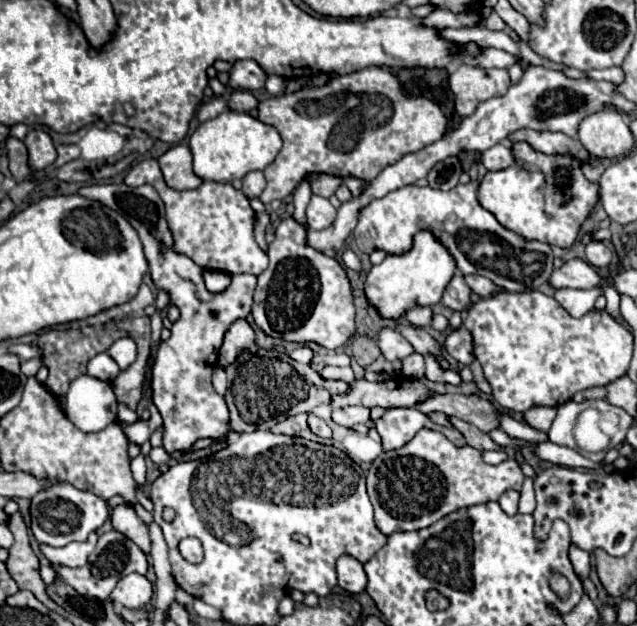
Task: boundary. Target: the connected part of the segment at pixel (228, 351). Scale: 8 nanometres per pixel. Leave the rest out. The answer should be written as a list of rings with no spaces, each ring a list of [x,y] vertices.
[[[245,318],[235,320],[231,328],[225,332],[225,342],[219,348],[219,366],[229,366],[239,352],[249,350],[255,342],[255,330]]]

